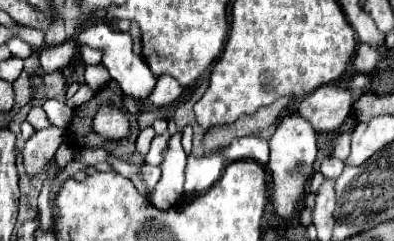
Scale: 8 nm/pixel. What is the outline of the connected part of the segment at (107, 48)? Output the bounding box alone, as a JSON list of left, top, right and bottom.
[77,23,157,101]

